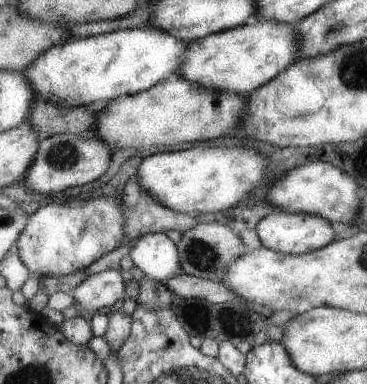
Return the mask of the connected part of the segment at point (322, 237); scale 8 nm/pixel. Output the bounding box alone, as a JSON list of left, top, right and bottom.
[254,210,333,255]

